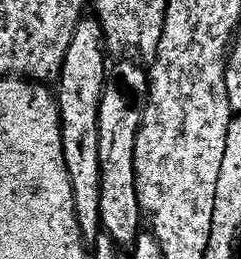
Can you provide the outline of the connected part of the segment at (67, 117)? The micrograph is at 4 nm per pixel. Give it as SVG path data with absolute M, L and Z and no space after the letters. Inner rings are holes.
M95 16L81 17L72 30L70 44L60 65L58 81L54 86L56 107L60 113L60 135L62 136L62 160L66 160L66 176L70 176L70 192L74 196L74 216L78 220L80 234L85 243L95 242L100 233L98 216L98 108L104 91L104 31ZM89 17L89 18L88 18ZM60 82L60 83L59 83Z

